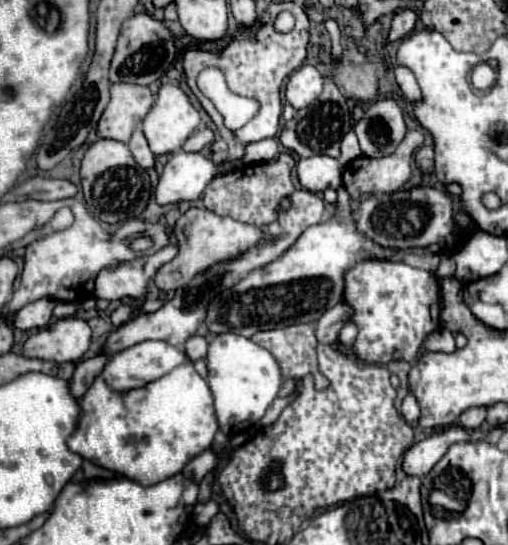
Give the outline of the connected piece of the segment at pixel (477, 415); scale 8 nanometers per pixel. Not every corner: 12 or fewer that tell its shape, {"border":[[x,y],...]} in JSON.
{"border":[[486,408],[460,414],[464,428],[474,430],[486,420]]}

